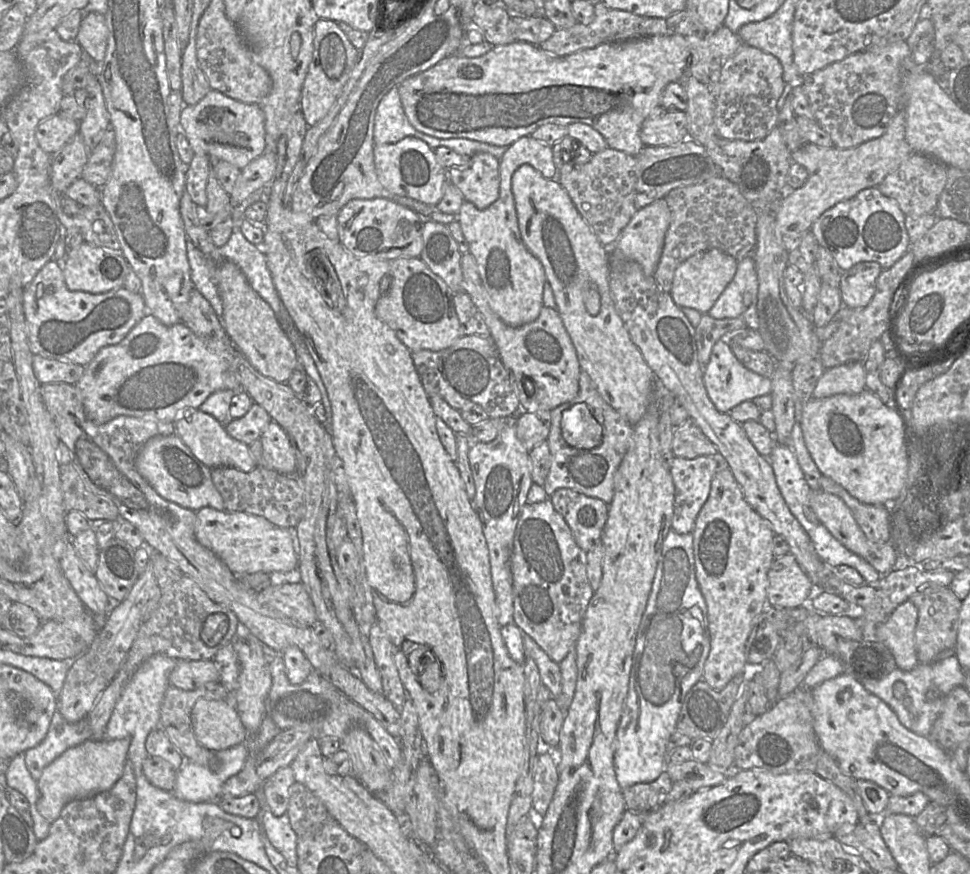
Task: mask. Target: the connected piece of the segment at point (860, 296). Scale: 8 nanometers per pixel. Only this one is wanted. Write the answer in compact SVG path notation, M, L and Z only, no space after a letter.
M860 262L852 266L841 276L839 289L844 306L864 308L872 300L877 279L882 272L877 262Z

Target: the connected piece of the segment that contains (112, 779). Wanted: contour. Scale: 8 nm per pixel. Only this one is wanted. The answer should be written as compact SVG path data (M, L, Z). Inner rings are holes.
M131 738L120 740L89 739L69 748L44 768L37 779L40 798L37 810L49 822L55 821L63 807L71 800L91 797L111 789L123 774L128 760Z

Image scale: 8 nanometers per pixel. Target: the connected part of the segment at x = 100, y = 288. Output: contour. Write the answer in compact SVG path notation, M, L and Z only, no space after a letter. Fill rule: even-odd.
M85 242L66 253L62 260L62 269L65 284L69 290L92 294L123 287L126 275L133 271L121 250L106 249Z

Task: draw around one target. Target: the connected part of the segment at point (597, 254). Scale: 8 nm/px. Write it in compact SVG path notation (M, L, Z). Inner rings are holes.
M525 164L513 173L511 190L522 240L544 268L546 281L553 291L555 309L572 340L582 372L590 377L602 398L635 426L651 409L653 401L657 398L656 391L660 384L616 312L609 289L608 248L599 241L558 181L543 177L532 166ZM587 281L597 286L601 298L601 307L596 315L590 314L584 304L583 287Z

